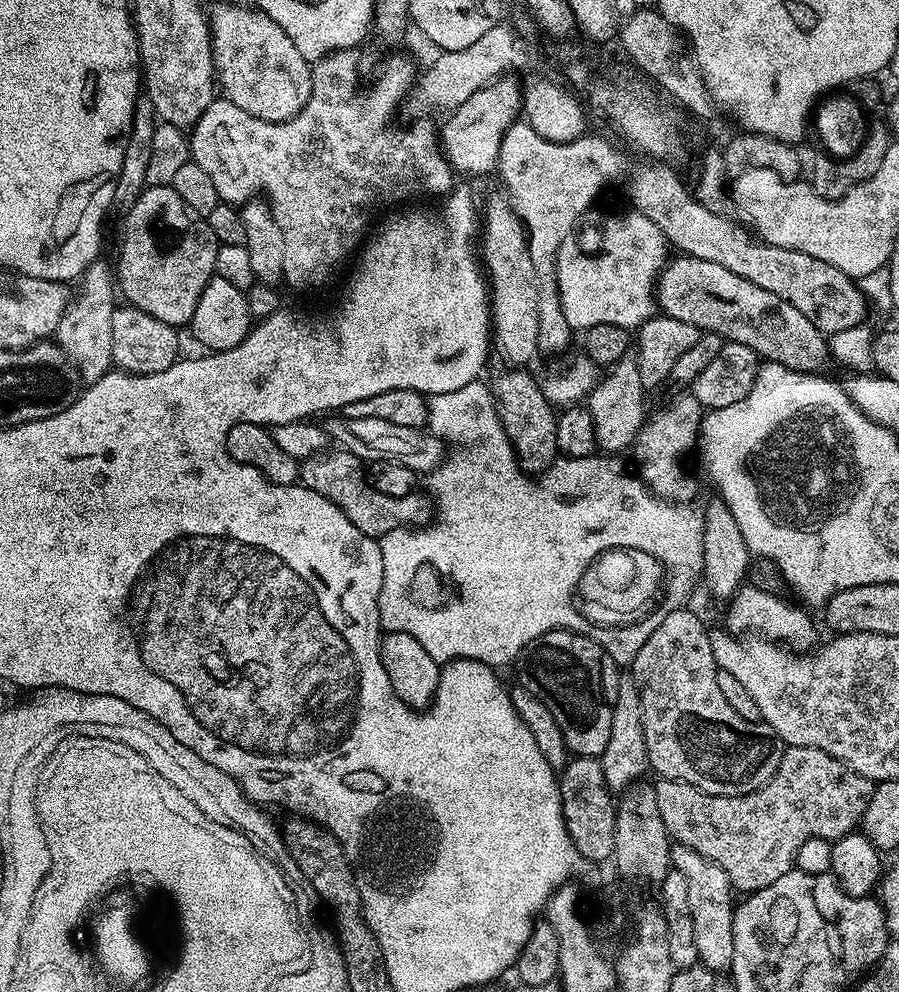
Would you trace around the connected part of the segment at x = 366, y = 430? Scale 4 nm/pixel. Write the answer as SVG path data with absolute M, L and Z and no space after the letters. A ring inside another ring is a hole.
M332 414L323 421L322 427L333 441L336 440L343 451L354 454L365 462L385 460L402 462L418 474L431 474L440 467L446 456L446 445L439 436L432 435L424 428L397 426L394 422L385 422L382 418L350 418L343 414Z

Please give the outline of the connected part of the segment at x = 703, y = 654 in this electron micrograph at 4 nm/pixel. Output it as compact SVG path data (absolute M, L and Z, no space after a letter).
M685 606L678 610L673 610L671 614L666 614L665 620L658 625L658 630L654 630L654 634L650 634L650 638L646 638L642 650L638 650L638 654L632 659L630 665L630 675L633 682L638 686L638 694L642 700L642 726L646 730L648 767L653 773L657 772L655 774L657 777L666 780L681 780L710 794L718 794L719 796L750 794L754 790L761 788L766 782L770 782L770 778L776 773L778 766L782 762L782 754L786 745L784 741L778 738L778 734L770 725L742 718L742 714L738 714L738 710L734 710L734 706L730 706L730 702L726 702L726 698L722 695L722 690L718 686L720 669L716 667L710 628L707 628L690 609L691 607Z

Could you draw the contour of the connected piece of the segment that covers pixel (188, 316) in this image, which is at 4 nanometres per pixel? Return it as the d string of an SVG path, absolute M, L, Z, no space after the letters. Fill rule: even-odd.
M172 185L148 186L130 206L123 217L124 241L120 244L120 276L118 272L118 288L129 305L154 318L158 322L166 322L173 326L191 325L194 306L198 306L198 298L202 298L202 290L216 275L216 259L220 249L220 241L216 239L214 230L210 230L207 219L197 218L192 211L178 198Z

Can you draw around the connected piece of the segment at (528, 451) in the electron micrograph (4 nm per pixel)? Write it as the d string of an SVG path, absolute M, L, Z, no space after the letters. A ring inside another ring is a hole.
M512 366L507 369L509 372L500 372L496 376L496 381L491 381L492 399L496 402L496 410L500 413L500 425L504 428L504 433L508 435L508 441L516 452L516 461L520 464L521 470L529 474L539 474L558 458L556 446L556 418L557 409L549 402L544 394L544 390L539 379L534 377L520 366Z

